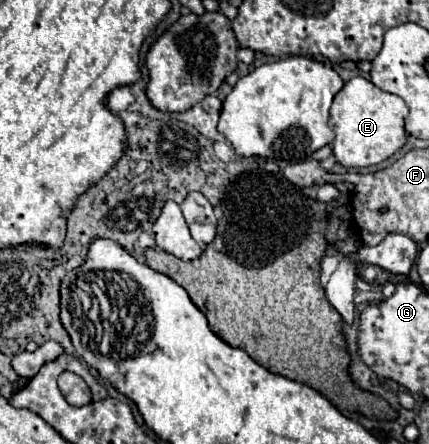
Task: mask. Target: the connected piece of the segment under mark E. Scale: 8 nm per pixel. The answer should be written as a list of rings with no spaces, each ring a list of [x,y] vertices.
[[[362,76],[348,80],[344,88],[334,96],[334,104],[330,108],[330,128],[336,136],[332,142],[332,152],[336,160],[344,168],[362,168],[384,162],[406,144],[406,116],[408,106],[400,96],[376,88]]]

